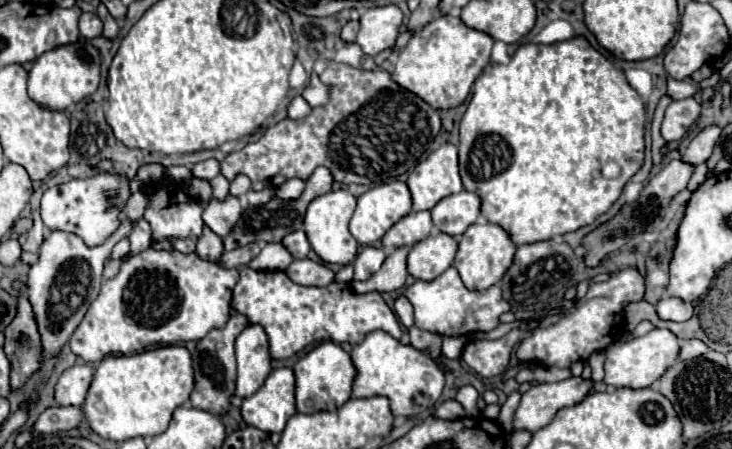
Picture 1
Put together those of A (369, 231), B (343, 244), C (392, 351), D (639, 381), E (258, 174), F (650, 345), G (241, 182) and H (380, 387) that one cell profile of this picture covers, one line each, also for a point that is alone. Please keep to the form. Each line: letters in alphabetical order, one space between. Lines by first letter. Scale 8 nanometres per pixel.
A
B
C H
D F
E
G

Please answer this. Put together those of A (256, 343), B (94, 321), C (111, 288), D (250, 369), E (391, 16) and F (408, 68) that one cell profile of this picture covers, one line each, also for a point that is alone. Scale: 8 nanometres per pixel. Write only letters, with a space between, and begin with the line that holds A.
A D
B C
E
F

